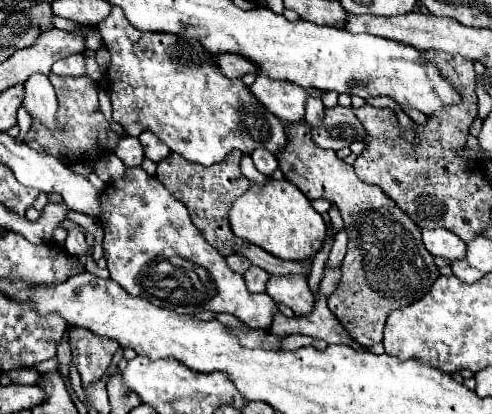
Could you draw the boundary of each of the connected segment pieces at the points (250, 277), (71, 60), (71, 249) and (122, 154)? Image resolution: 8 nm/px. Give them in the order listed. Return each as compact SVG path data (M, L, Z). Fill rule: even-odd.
M251 267L245 273L245 281L247 281L247 289L251 293L265 293L265 285L269 281L269 273L263 271L261 267Z
M69 55L65 59L59 59L53 65L55 75L69 75L69 77L81 77L85 75L85 57L83 55Z
M77 227L77 229L69 229L67 241L65 241L65 249L67 249L67 253L73 255L73 257L81 257L81 255L87 255L87 253L89 253L85 235L83 235L83 231L81 231L79 227Z
M121 137L113 153L125 163L125 167L139 167L143 161L143 147L137 137Z

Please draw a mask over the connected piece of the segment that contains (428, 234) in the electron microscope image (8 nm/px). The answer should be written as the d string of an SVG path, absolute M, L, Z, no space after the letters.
M447 229L423 231L423 243L431 255L443 257L447 261L459 261L465 257L465 241Z

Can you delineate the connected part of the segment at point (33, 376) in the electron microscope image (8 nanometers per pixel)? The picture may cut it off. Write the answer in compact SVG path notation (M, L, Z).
M13 369L13 371L7 371L3 375L7 375L15 383L35 383L39 377L39 373L35 369Z

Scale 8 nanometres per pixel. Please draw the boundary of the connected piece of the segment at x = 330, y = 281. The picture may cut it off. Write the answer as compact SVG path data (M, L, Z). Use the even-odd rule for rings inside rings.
M337 267L337 269L327 269L327 273L325 273L323 279L321 279L319 291L321 291L325 297L329 297L329 295L337 289L339 279L341 279L341 269L339 269L339 267Z

